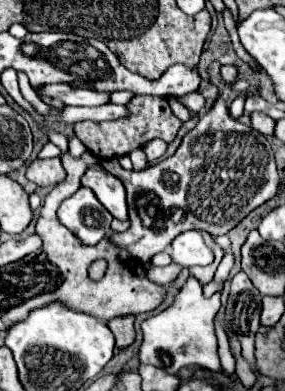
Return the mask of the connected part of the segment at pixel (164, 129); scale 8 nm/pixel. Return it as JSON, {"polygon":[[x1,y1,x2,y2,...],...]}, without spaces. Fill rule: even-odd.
{"polygon":[[133,96,127,102,127,116,109,120,109,122,77,122,73,126,73,134,99,160,111,160,111,158,127,156,135,148,143,148,153,138,171,142,177,136,181,124,183,122,171,112,167,98,163,98,163,96]]}

